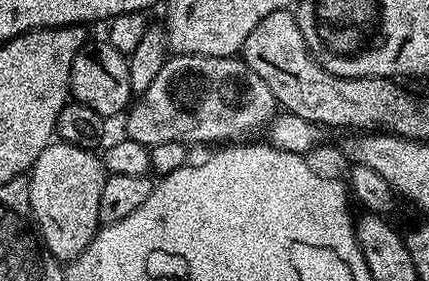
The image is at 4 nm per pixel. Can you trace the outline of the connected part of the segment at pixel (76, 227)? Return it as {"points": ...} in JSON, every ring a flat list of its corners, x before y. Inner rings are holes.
{"points":[[52,142,28,173,36,231,46,249,63,262,75,260,100,232,100,194,108,173,103,157,96,153,75,144]]}

